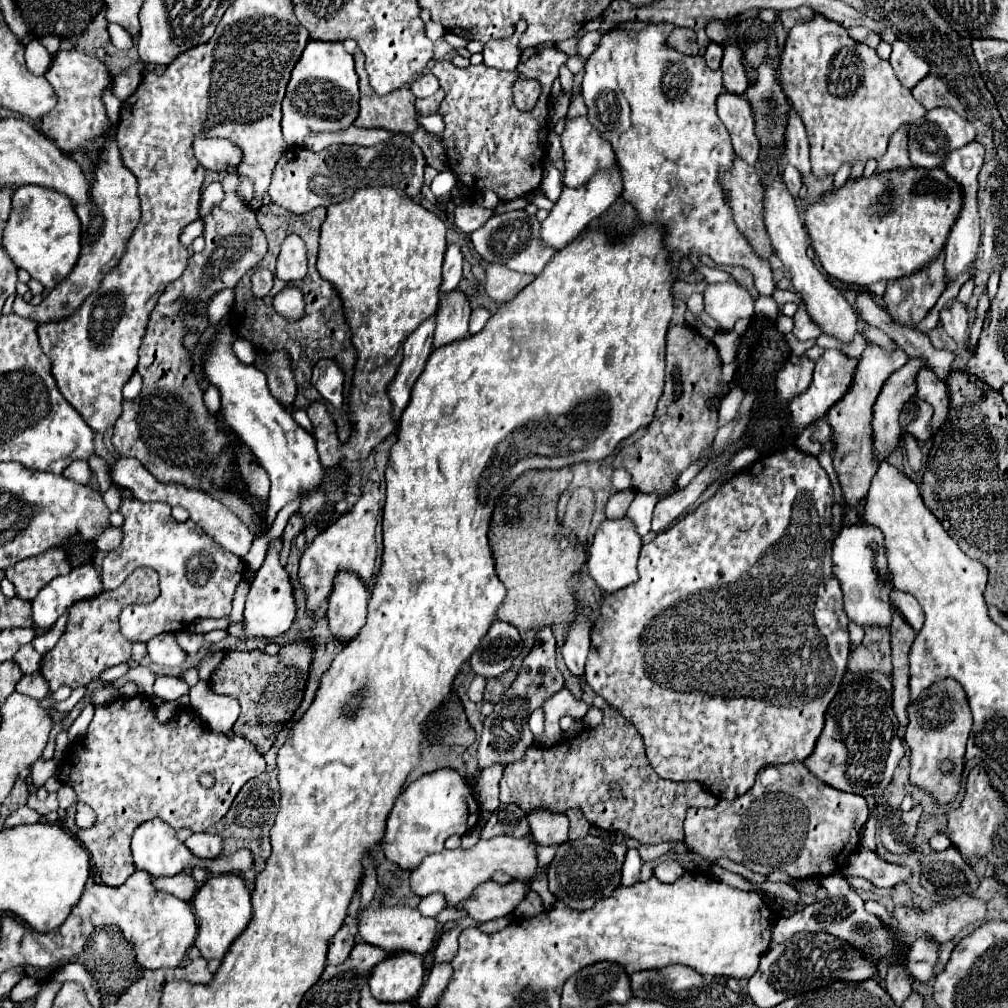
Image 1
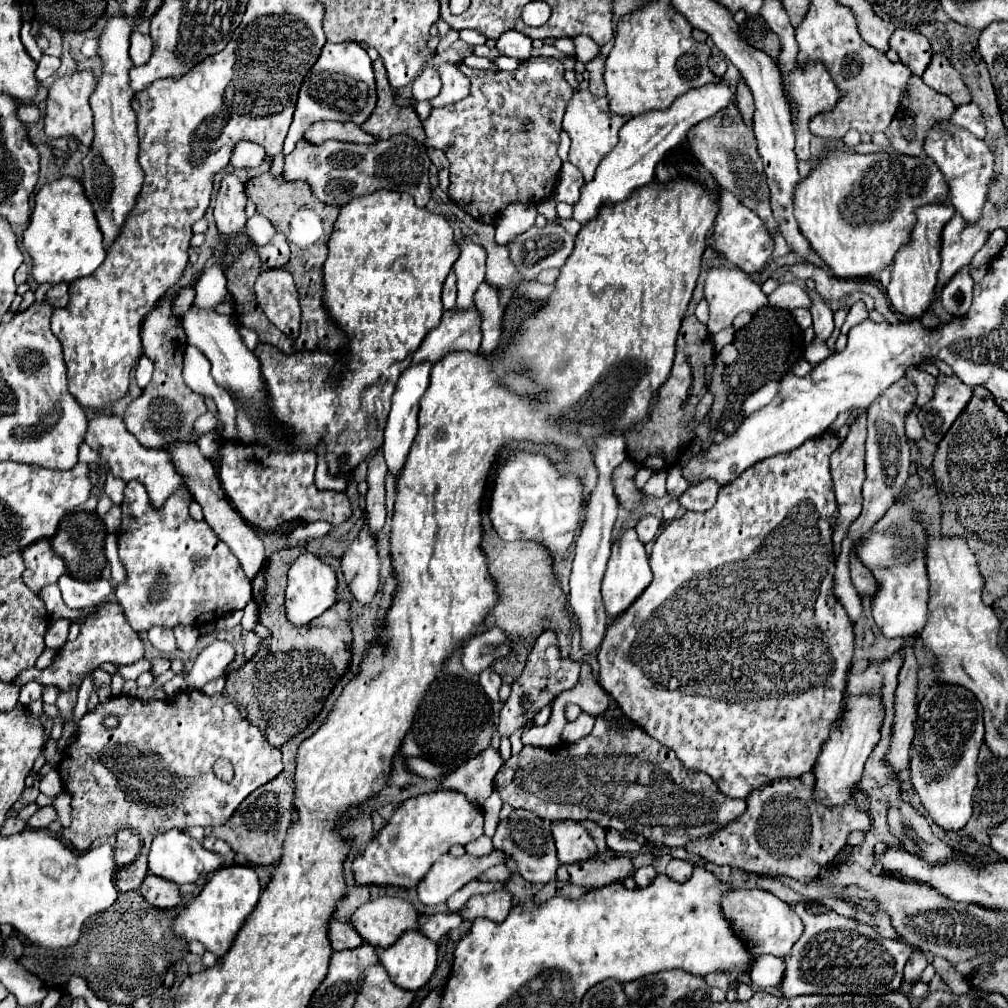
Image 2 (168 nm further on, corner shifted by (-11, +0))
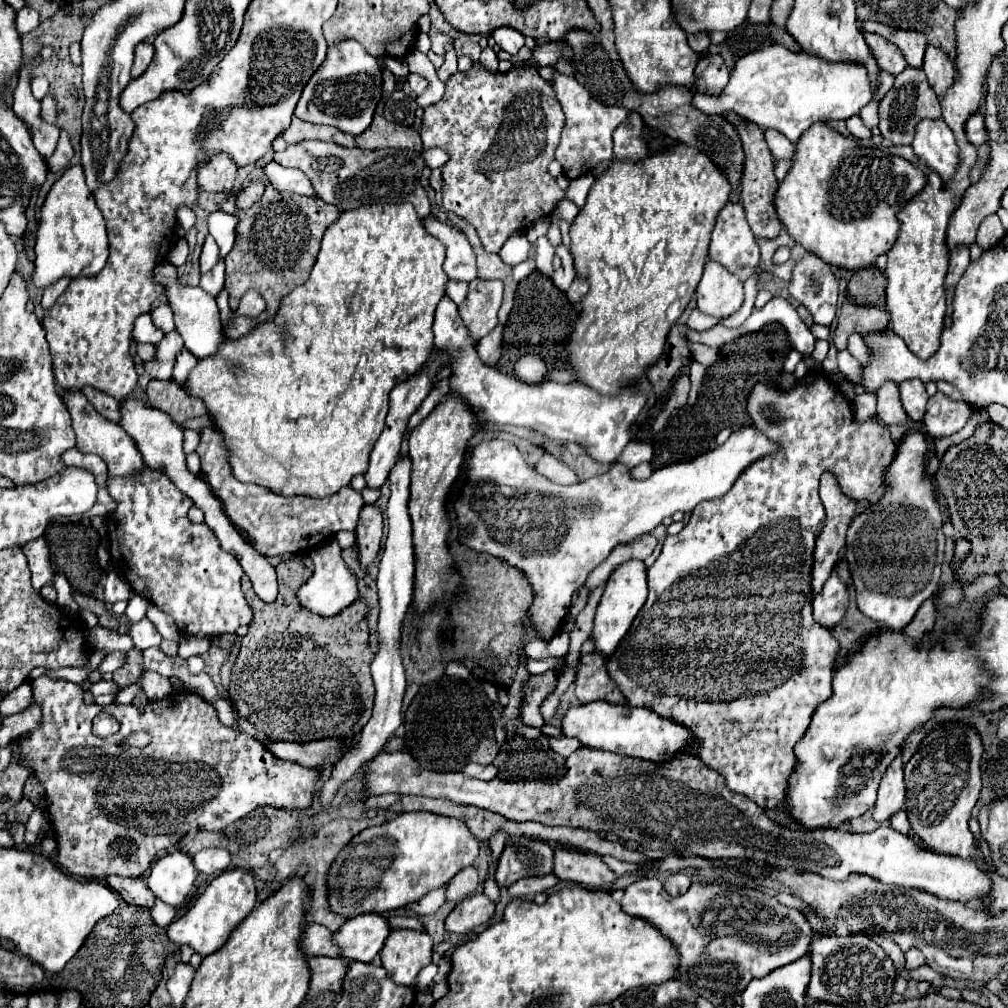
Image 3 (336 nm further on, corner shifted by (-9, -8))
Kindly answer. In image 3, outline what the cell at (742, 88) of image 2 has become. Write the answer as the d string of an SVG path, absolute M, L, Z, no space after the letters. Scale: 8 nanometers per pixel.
M744 119L744 123L738 127L738 135L744 143L744 177L742 177L742 205L746 209L746 219L752 227L752 233L756 237L766 237L766 239L772 239L772 237L778 237L780 229L782 229L782 223L776 215L776 207L774 207L774 193L778 189L778 179L774 175L774 159L766 147L766 141L764 141L764 135L762 135L762 129Z

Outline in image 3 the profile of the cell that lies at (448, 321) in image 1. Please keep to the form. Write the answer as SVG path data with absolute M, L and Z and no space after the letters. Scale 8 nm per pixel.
M426 217L424 225L426 225L426 231L446 247L446 261L444 261L446 275L450 279L464 281L464 283L470 283L472 279L476 279L478 277L476 255L466 235L454 227L440 223L436 217Z

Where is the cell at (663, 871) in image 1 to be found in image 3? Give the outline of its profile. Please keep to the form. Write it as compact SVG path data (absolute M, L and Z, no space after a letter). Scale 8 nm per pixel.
M670 873L664 877L664 889L670 895L684 895L692 885L692 877L686 873Z

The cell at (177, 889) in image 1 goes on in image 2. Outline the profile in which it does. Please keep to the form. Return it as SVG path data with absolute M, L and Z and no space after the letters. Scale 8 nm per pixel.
M148 873L146 879L142 881L140 885L140 891L142 891L142 897L158 907L158 909L174 909L178 907L180 903L180 895L178 895L178 887L170 881L164 881L164 879L158 879L156 875Z

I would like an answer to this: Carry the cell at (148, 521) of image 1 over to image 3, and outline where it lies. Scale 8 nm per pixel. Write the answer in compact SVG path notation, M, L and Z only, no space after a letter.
M146 469L136 477L110 477L108 491L118 501L116 511L108 519L112 561L118 569L122 569L136 593L176 621L180 633L194 637L208 635L208 639L212 639L222 633L234 633L238 627L252 621L252 609L240 591L240 579L244 575L240 563L234 555L220 549L220 543L208 525L190 523L186 513L192 507L192 499L180 493L162 471Z

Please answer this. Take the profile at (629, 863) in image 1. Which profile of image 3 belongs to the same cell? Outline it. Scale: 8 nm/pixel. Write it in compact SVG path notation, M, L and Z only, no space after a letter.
M642 877L640 881L626 887L622 909L628 915L650 921L662 931L664 937L674 943L680 953L680 971L676 975L680 981L690 981L692 985L710 989L720 995L742 993L750 979L764 977L776 967L804 957L812 941L812 929L800 911L780 905L772 895L760 889L746 889L746 885L732 881L696 881L690 885L688 893L684 893L682 897L672 897L662 887L662 881L658 881L656 877Z

